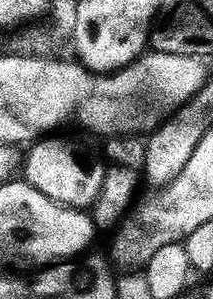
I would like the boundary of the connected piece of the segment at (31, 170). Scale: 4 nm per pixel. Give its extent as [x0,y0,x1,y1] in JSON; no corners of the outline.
[22,134,105,209]

